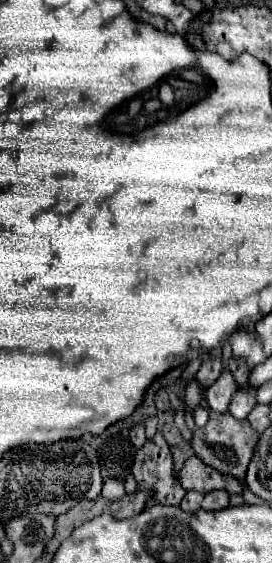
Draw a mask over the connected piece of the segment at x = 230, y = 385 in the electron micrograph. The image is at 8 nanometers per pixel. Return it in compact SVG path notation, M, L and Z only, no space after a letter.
M223 369L219 379L207 389L207 403L213 411L225 413L229 411L229 401L233 393L237 391L237 383L233 379L233 373L229 369Z

